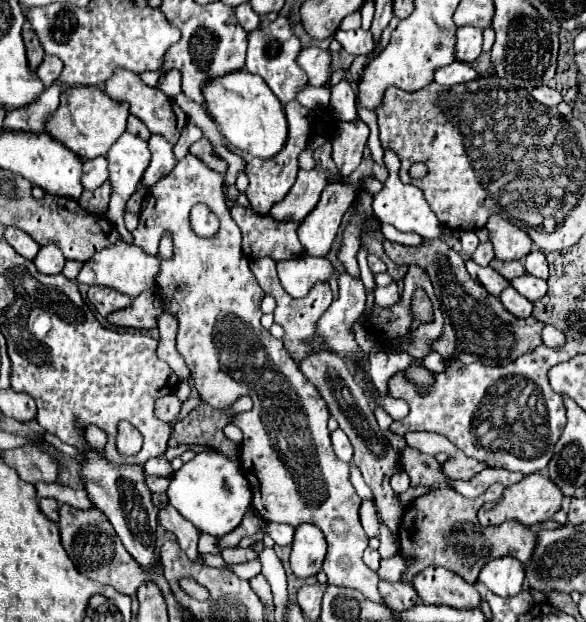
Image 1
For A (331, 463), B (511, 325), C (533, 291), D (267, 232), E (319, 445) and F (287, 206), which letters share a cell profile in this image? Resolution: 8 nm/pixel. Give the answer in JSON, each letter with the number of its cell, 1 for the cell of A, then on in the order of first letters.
{"A":1,"B":2,"C":3,"D":4,"E":1,"F":5}

